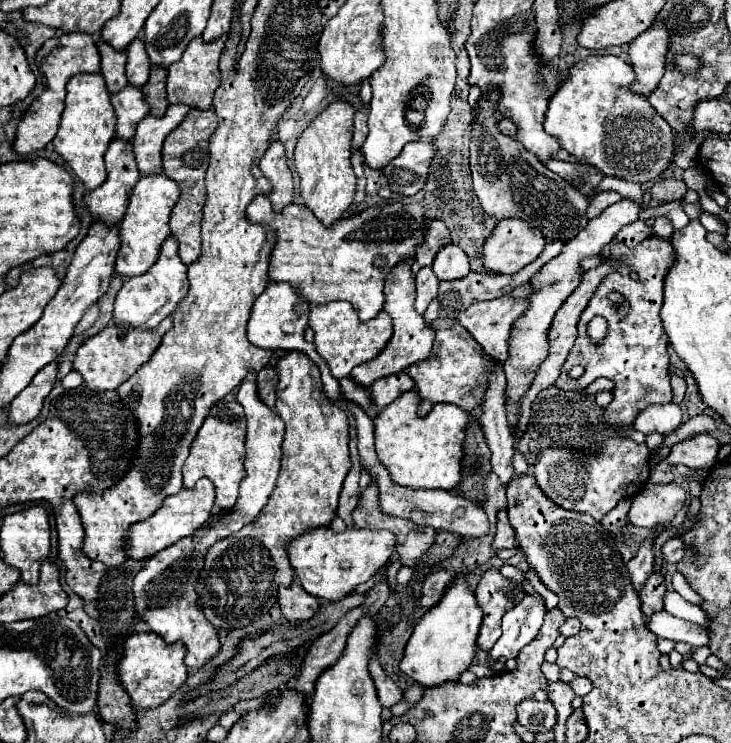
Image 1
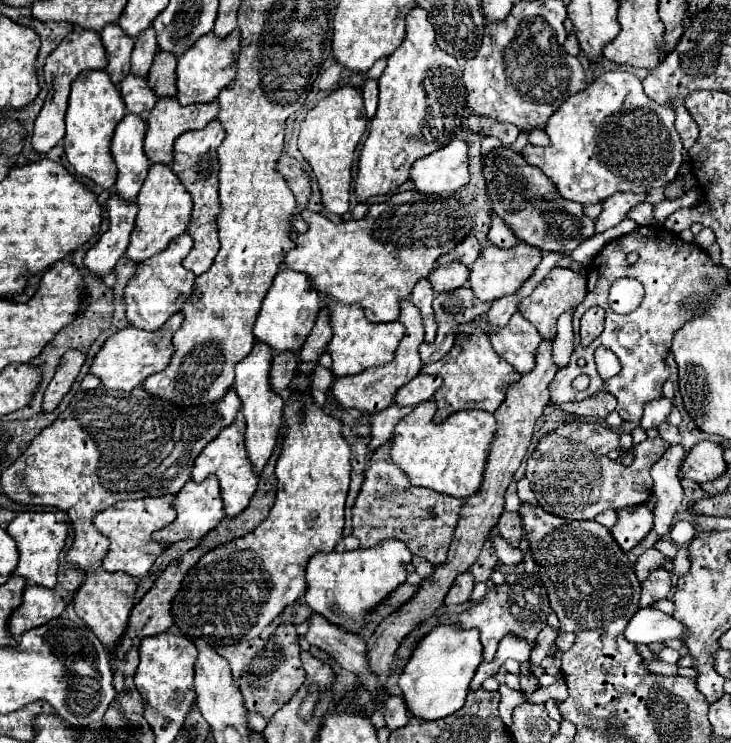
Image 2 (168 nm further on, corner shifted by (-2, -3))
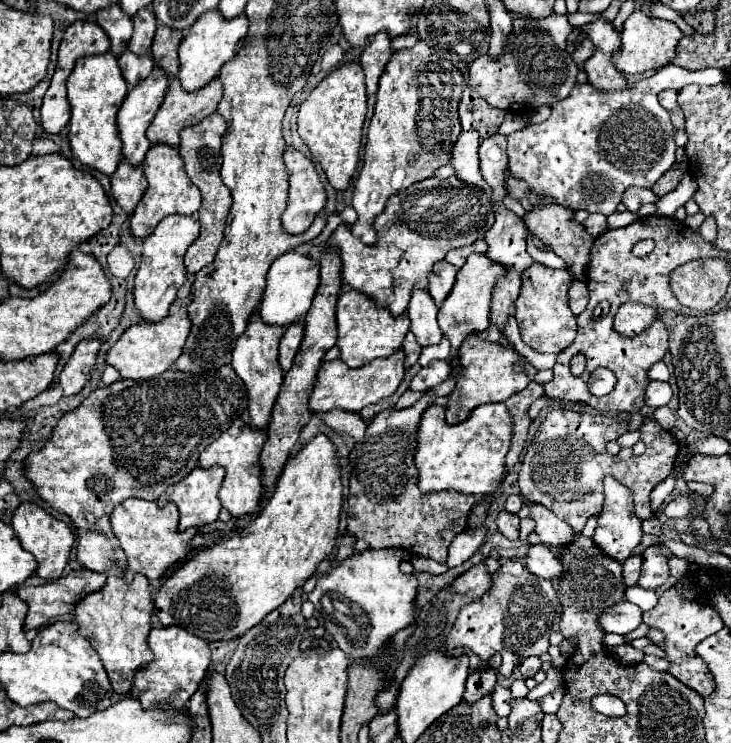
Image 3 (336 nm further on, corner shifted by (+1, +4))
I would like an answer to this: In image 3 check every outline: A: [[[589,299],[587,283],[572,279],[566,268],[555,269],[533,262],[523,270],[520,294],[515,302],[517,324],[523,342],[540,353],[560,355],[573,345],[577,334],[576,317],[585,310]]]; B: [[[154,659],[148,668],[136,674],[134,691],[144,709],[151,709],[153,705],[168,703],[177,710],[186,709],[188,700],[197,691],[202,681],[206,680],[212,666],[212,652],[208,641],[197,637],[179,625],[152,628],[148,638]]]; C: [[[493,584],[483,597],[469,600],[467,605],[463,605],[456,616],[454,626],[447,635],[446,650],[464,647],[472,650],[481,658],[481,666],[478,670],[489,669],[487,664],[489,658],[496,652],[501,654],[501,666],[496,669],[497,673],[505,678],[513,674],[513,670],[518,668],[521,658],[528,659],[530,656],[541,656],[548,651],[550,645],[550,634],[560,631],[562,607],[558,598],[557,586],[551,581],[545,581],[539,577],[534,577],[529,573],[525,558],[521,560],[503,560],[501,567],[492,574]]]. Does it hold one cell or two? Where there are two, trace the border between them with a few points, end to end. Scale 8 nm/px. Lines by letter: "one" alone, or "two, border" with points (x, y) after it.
A: two, border (572, 279), (568, 292), (568, 304), (576, 316)
B: one
C: one

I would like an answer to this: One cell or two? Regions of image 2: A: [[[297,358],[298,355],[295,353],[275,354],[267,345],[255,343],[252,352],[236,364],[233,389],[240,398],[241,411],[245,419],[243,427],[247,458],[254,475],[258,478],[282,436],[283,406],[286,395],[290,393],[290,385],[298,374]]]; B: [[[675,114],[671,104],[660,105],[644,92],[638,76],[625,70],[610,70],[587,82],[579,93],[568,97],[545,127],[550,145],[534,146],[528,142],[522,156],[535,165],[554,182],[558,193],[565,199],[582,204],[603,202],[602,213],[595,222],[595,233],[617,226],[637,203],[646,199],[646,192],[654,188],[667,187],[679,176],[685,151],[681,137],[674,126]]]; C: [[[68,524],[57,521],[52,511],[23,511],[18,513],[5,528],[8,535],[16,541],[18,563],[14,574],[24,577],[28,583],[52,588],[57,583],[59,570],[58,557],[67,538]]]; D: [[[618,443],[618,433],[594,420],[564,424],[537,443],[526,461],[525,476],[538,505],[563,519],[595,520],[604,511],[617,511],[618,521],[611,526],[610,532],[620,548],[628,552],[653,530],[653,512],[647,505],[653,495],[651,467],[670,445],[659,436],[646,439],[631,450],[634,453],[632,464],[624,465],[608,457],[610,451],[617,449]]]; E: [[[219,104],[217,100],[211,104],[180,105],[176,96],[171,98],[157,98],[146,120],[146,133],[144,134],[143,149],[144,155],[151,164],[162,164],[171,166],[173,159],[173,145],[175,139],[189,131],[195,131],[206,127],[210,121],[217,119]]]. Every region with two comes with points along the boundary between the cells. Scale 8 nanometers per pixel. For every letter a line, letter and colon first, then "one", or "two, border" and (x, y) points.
A: two, border (275, 354), (270, 363), (269, 386), (284, 397)
B: two, border (645, 194), (643, 192), (618, 191), (608, 196), (603, 202)
C: one
D: two, border (646, 503), (642, 502), (627, 506), (617, 511)
E: one

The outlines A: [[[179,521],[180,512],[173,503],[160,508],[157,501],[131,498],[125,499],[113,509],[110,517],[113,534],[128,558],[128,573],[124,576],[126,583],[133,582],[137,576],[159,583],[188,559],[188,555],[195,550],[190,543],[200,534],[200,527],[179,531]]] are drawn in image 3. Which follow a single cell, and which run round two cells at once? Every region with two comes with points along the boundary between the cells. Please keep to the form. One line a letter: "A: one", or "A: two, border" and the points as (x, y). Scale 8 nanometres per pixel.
A: one

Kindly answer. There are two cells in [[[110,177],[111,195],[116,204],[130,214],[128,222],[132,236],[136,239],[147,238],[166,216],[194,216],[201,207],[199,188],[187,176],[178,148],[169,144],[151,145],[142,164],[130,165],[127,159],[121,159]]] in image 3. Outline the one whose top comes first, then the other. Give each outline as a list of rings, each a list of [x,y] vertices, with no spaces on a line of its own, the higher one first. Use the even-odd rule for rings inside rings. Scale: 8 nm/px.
[[[169,144],[151,145],[142,165],[148,181],[147,190],[128,219],[132,236],[136,239],[147,238],[166,216],[196,215],[202,203],[199,188],[187,176],[178,148]]]
[[[121,159],[117,170],[110,177],[111,195],[116,204],[131,215],[147,190],[148,181],[143,165],[130,165],[127,159]]]

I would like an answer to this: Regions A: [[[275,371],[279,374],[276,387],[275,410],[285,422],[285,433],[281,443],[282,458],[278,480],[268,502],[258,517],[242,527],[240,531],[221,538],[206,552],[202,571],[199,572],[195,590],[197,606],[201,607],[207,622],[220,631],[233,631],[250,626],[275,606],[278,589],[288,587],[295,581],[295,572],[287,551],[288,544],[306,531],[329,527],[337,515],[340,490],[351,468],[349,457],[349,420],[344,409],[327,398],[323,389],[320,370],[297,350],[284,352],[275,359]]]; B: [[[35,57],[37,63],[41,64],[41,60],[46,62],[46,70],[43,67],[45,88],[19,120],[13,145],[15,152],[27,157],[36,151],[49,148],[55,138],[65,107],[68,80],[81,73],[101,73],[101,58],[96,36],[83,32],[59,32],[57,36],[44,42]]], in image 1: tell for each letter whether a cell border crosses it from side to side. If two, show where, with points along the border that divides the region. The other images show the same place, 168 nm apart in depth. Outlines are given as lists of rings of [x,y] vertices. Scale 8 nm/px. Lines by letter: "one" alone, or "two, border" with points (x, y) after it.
A: one
B: one

